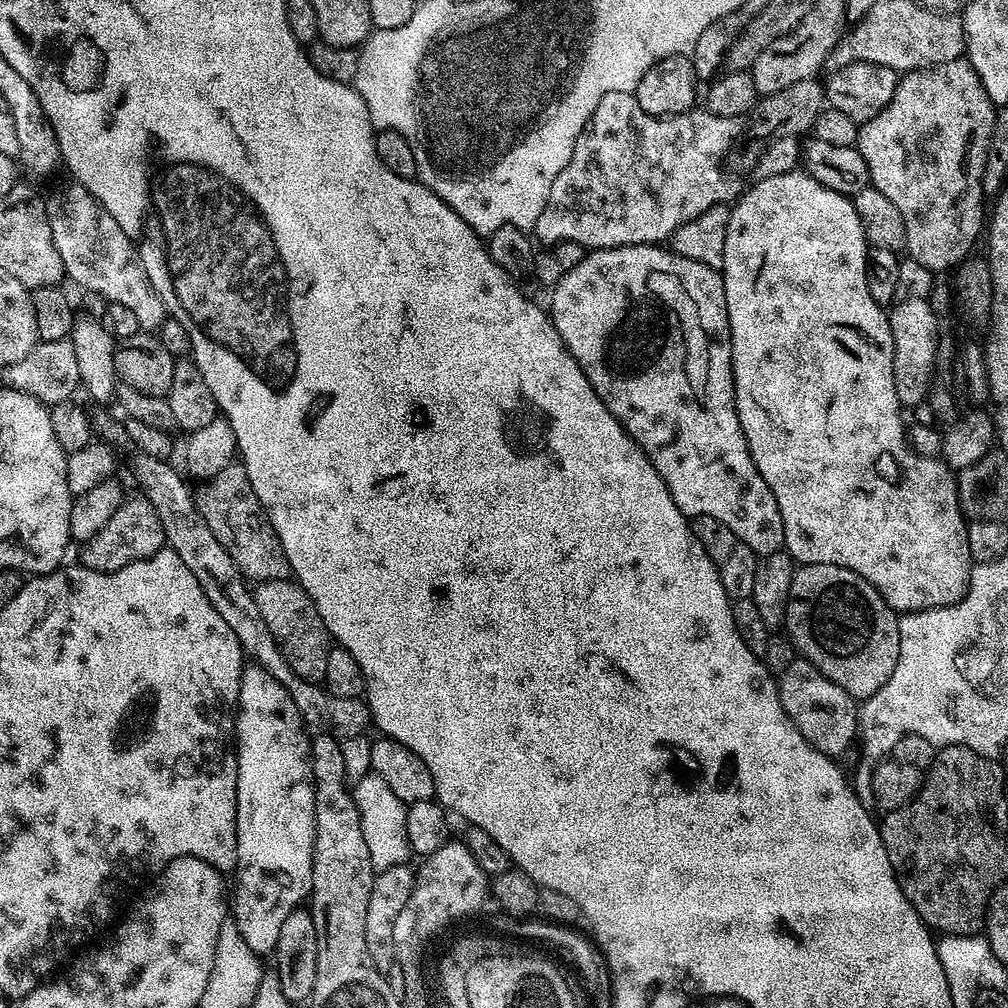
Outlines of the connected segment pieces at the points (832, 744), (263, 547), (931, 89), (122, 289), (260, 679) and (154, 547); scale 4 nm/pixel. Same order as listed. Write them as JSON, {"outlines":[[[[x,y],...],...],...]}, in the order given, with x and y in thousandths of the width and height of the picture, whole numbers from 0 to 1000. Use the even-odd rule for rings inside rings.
{"outlines":[[[[791,653],[786,660],[773,668],[772,682],[774,684],[774,695],[788,720],[800,732],[804,740],[808,740],[815,748],[826,752],[833,749],[845,738],[845,733],[851,730],[851,698],[845,693],[835,681],[823,677],[802,655]]],[[[241,459],[225,460],[219,468],[205,473],[199,480],[202,481],[192,488],[196,510],[200,510],[212,534],[224,542],[224,550],[232,554],[243,572],[250,577],[287,574],[286,556],[282,553],[278,535],[266,517],[265,508],[256,498],[256,490],[252,490],[252,482],[248,482]]],[[[953,58],[896,72],[877,108],[852,124],[847,145],[859,161],[864,186],[875,188],[891,204],[891,212],[899,220],[900,253],[907,260],[915,260],[926,272],[947,267],[961,257],[960,249],[977,229],[976,166],[988,108],[970,73],[959,59]]],[[[72,182],[70,186],[65,188],[61,194],[56,194],[53,198],[47,199],[54,242],[58,244],[58,250],[62,252],[66,277],[72,278],[75,282],[80,282],[83,286],[88,286],[91,290],[96,290],[99,294],[104,294],[102,297],[106,301],[128,305],[137,314],[140,326],[159,326],[165,316],[163,301],[145,272],[144,262],[139,259],[139,252],[131,235],[125,232],[125,228],[121,228],[121,224],[117,224],[117,220],[113,220],[113,216],[109,216],[107,209],[80,183]]],[[[257,658],[245,660],[238,674],[238,693],[232,707],[232,745],[234,748],[234,834],[236,851],[232,911],[245,938],[256,946],[269,945],[284,907],[310,883],[310,844],[313,834],[313,775],[310,772],[310,739],[302,713],[284,681],[276,677]]],[[[135,490],[133,494],[124,495],[123,499],[113,506],[113,511],[93,534],[82,537],[78,559],[84,563],[92,563],[95,567],[112,567],[126,560],[138,556],[148,556],[154,548],[164,543],[161,518],[157,518],[157,510],[153,510],[153,502],[142,492]]]]}

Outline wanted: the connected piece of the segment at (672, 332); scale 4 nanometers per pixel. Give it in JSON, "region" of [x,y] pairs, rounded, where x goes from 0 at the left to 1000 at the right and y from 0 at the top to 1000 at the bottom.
{"region":[[[630,242],[584,249],[547,287],[546,313],[562,347],[577,363],[593,395],[613,415],[661,478],[679,511],[703,512],[728,526],[731,537],[757,554],[778,544],[772,498],[760,482],[732,419],[726,378],[726,332],[717,273],[659,244]]]}

